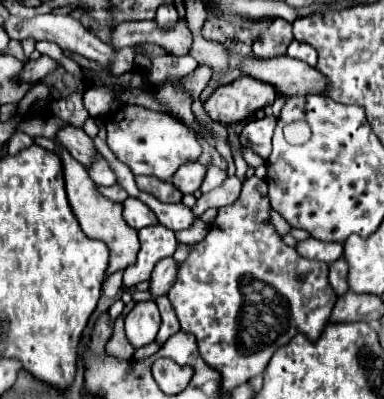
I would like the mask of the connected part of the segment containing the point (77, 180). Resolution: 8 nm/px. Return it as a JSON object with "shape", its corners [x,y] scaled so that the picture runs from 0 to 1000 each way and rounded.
{"shape":[[[154,363],[154,388],[164,404],[164,429],[169,429],[169,464],[174,464],[174,494],[180,494],[180,514],[185,529],[195,539],[195,549],[206,554],[206,569],[216,574],[216,584],[227,584],[227,594],[237,599],[263,599],[279,619],[284,619],[284,669],[279,669],[279,689],[294,689],[299,679],[331,674],[336,664],[352,659],[357,629],[362,629],[362,599],[357,599],[357,579],[346,569],[336,569],[315,534],[320,534],[320,514],[273,499],[253,474],[247,459],[237,454],[237,444],[227,444],[227,424],[216,414],[206,414],[180,383],[174,373],[164,373]]]}

